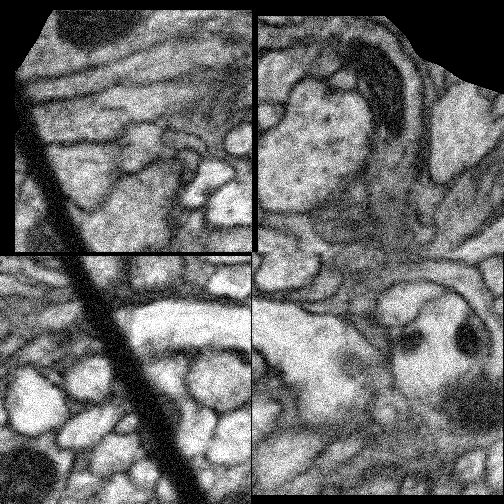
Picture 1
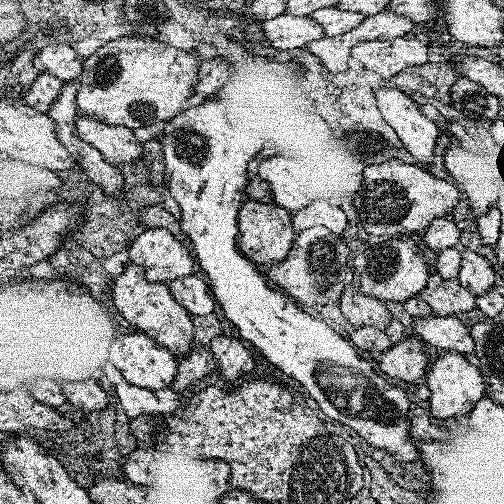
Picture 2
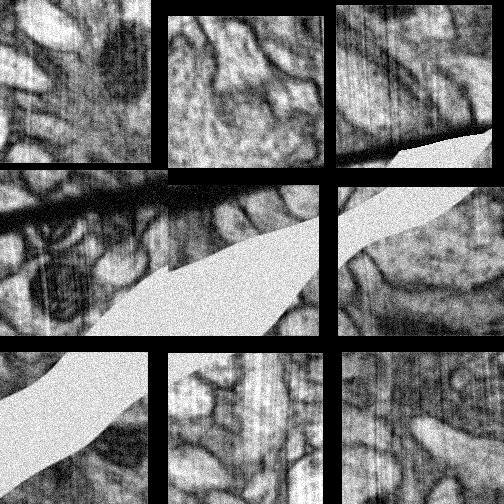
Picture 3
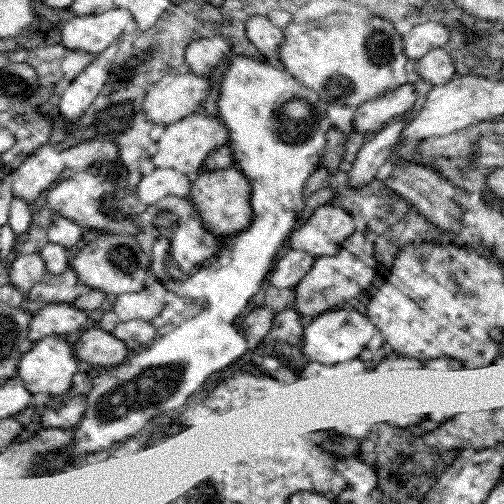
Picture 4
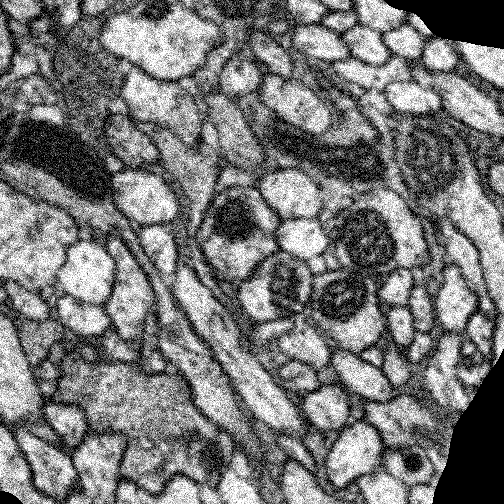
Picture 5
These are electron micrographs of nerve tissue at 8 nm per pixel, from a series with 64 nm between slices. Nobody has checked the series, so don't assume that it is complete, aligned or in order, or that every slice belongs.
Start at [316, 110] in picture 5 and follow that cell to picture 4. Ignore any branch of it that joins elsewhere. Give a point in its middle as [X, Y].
[174, 97]

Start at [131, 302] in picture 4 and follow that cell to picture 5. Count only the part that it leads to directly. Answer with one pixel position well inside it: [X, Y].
[303, 346]

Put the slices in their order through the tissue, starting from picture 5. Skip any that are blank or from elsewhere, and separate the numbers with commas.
5, 3, 1, 2, 4

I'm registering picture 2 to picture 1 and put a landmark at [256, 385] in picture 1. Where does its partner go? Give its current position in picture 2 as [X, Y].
[259, 200]

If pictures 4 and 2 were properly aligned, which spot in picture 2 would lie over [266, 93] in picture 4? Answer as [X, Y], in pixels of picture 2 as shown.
[218, 123]

